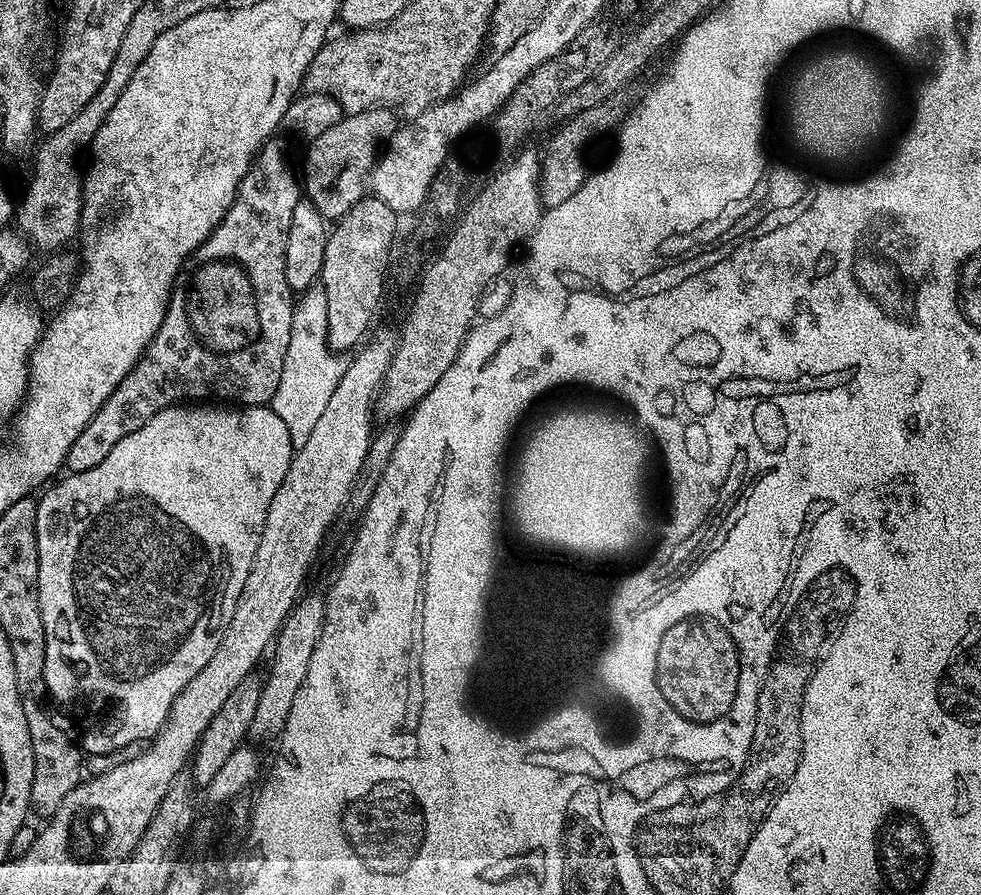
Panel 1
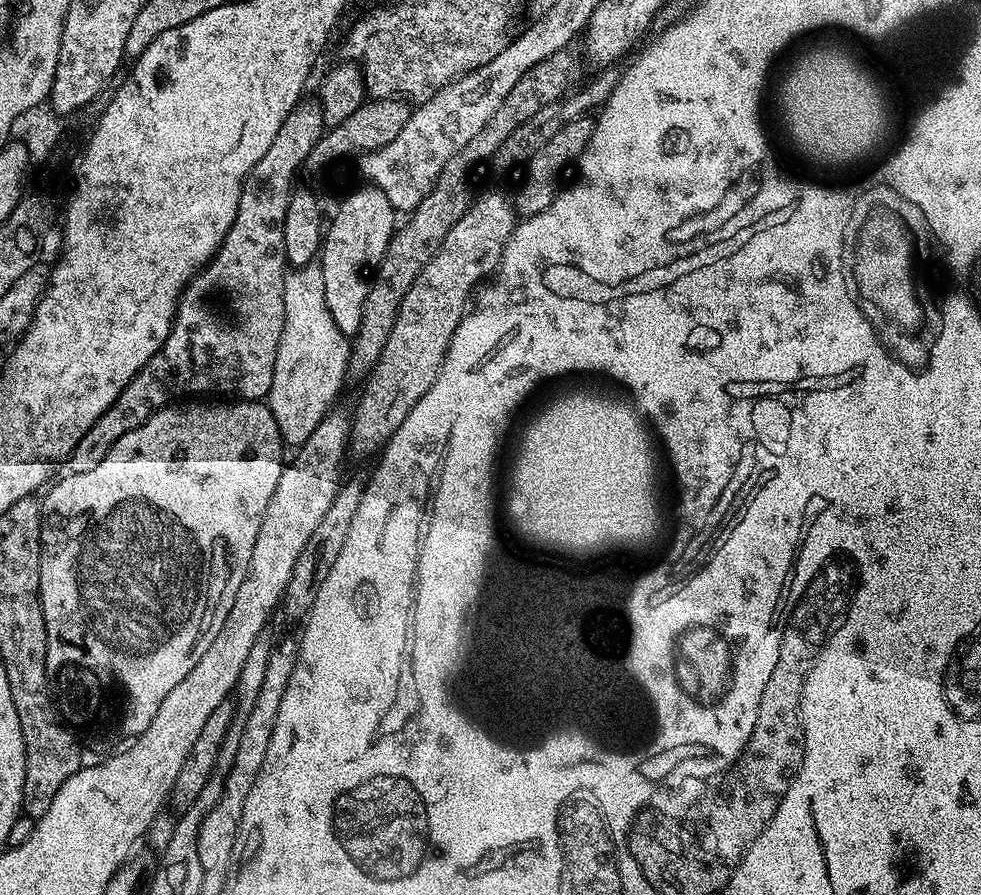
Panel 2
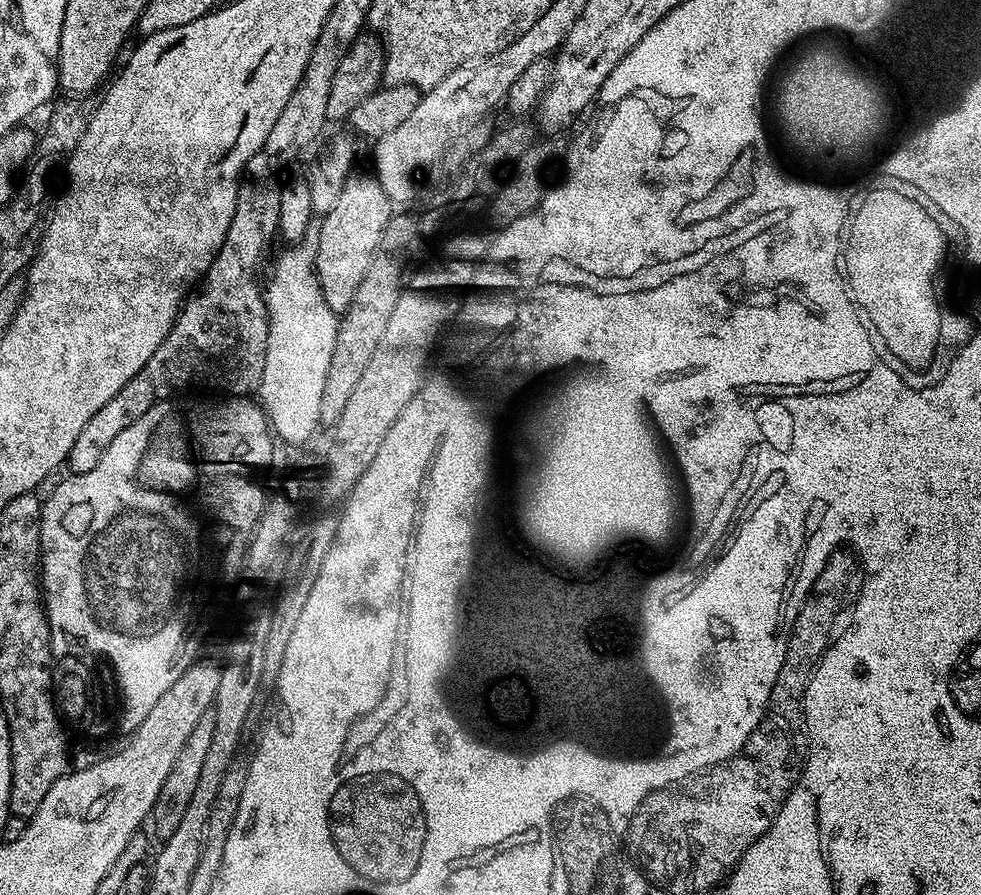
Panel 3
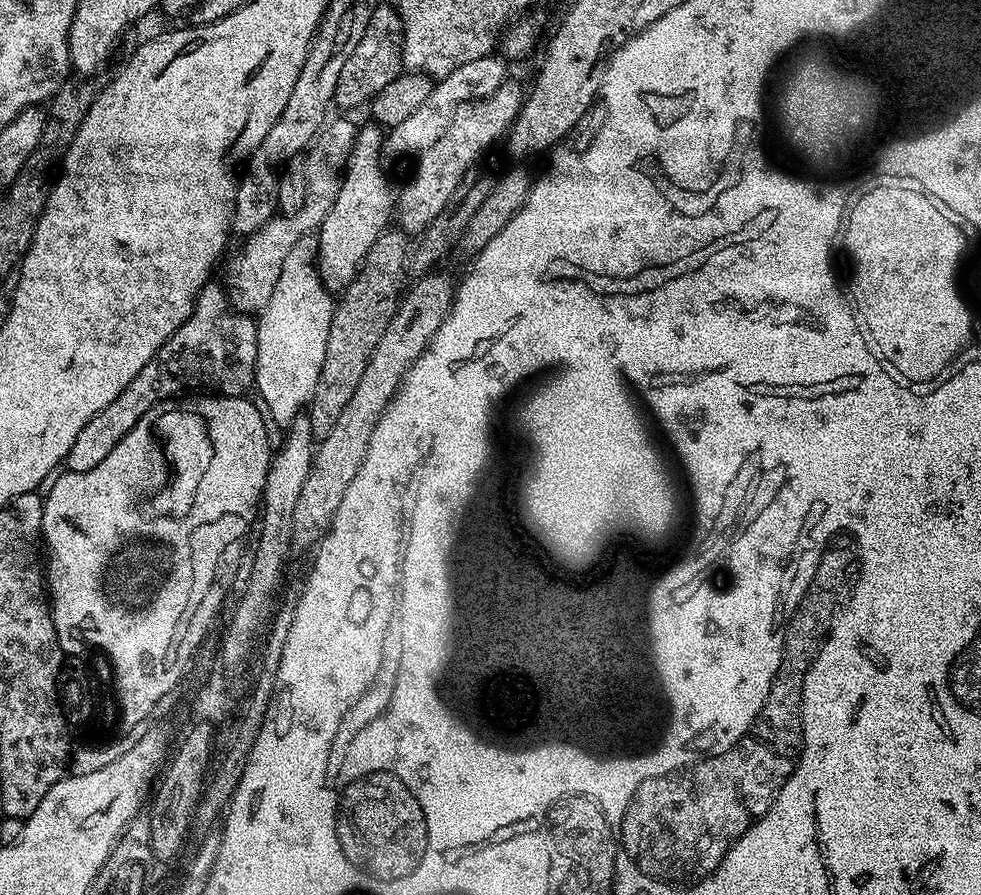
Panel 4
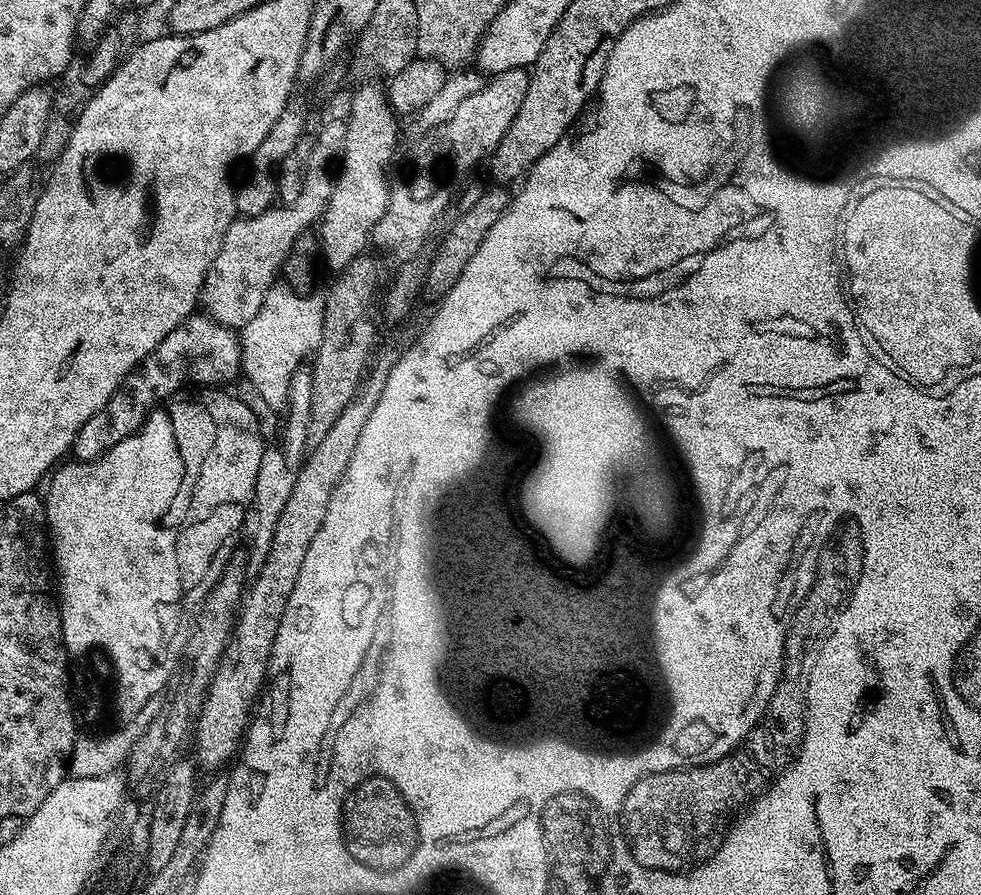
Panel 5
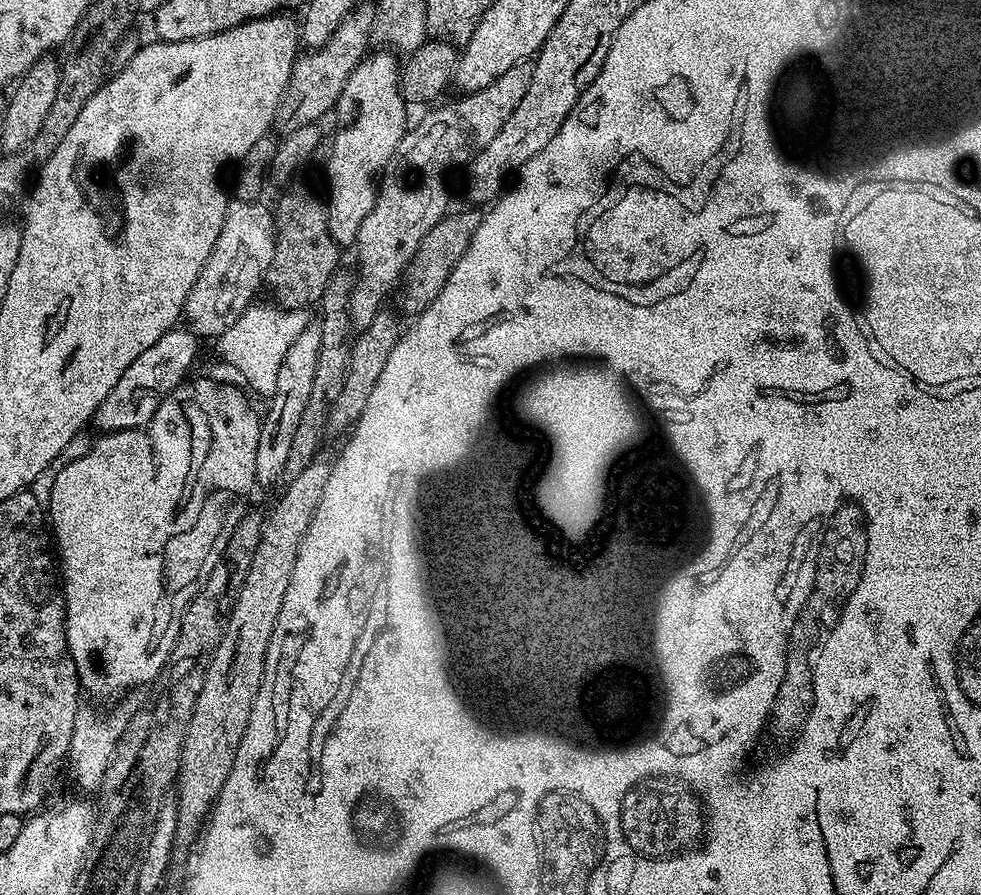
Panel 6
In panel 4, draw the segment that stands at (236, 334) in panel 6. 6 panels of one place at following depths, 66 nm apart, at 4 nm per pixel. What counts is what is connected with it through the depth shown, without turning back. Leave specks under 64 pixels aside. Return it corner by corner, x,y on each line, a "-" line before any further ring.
319,235
303,236
298,238
298,242
294,242
290,254
286,254
286,262
282,262
282,274
278,274
278,286
274,286
270,302
256,320
258,354
254,392
260,395
259,403
273,425
276,423
288,426
308,408
318,386
318,374
322,374
322,362
326,362
326,338
330,338
334,296
322,282
320,272
316,268
316,257
319,255

